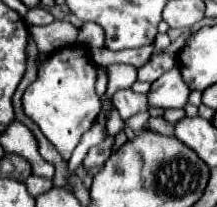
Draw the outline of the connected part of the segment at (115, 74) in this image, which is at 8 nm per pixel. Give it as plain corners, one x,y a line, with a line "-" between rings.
125,63
109,65
107,75
109,75
109,85
107,85
106,93
109,95
113,95
119,89
131,87
137,81
137,69
133,65
125,65

